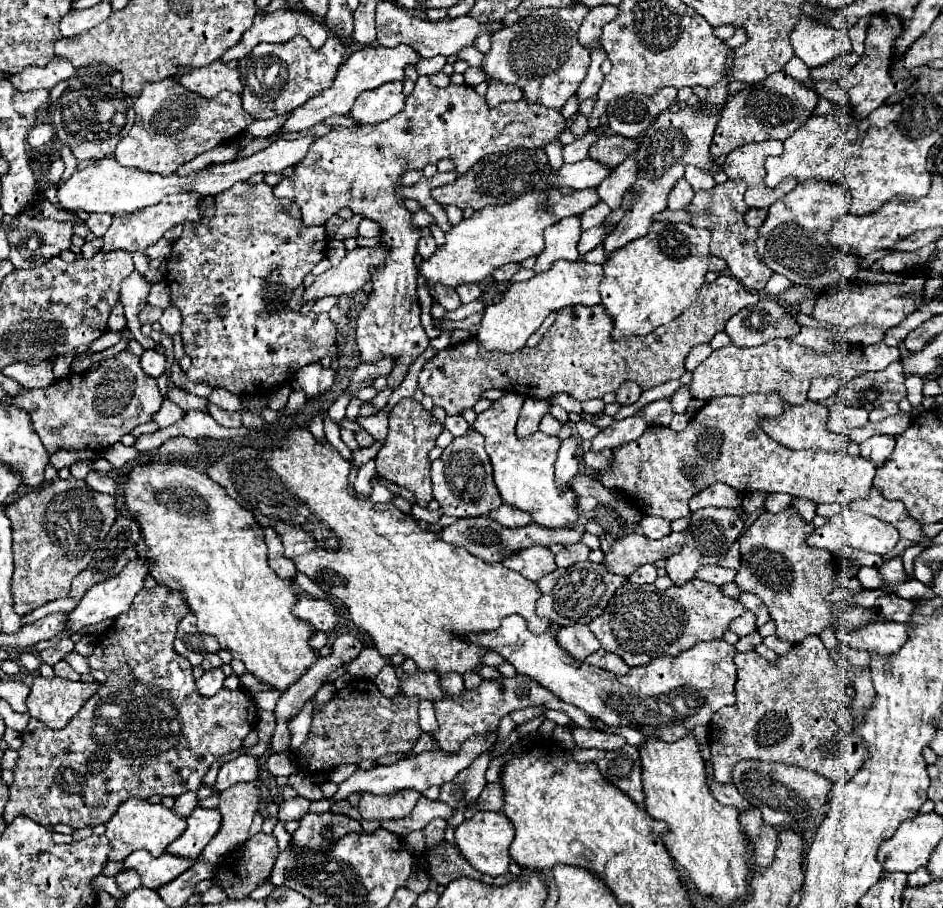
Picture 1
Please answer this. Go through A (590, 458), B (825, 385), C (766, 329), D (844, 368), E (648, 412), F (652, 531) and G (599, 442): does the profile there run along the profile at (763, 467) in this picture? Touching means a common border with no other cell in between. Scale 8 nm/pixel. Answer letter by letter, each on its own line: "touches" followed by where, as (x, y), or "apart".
A: touches (608, 465)
B: apart
C: apart
D: touches (750, 394)
E: touches (658, 425)
F: touches (657, 516)
G: touches (632, 440)

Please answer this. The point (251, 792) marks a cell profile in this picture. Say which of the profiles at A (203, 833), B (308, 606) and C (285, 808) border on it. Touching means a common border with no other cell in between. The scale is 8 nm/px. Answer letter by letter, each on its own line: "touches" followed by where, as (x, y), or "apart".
A: touches (217, 832)
B: apart
C: apart

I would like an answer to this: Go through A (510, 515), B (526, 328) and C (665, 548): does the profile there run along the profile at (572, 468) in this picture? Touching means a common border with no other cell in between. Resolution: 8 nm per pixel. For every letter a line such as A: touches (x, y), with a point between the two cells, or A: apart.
A: apart
B: apart
C: apart

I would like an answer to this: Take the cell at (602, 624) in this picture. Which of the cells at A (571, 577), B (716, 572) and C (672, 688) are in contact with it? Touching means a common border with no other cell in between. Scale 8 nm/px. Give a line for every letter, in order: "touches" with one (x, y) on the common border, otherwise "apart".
A: touches (608, 602)
B: touches (707, 582)
C: touches (678, 653)

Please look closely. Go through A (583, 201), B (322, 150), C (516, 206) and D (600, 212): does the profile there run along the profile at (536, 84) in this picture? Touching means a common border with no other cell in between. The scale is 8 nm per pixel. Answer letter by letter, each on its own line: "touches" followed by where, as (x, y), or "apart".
A: apart
B: touches (541, 104)
C: apart
D: apart

